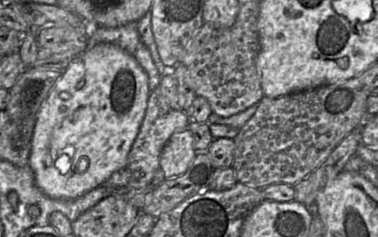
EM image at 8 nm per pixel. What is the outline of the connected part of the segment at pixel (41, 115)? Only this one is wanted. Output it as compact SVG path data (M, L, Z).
M97 43L78 55L55 82L37 113L28 165L37 187L53 199L76 199L123 168L142 124L149 95L146 73L119 46Z

